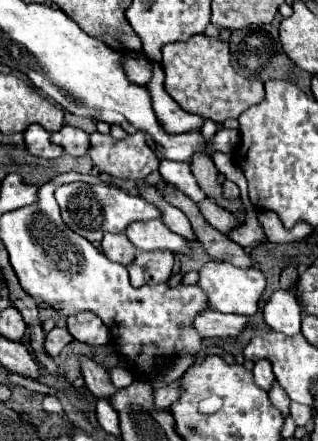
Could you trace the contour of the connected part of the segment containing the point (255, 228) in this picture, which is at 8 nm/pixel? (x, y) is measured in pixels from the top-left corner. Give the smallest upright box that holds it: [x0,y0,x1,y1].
[229,205,265,249]

